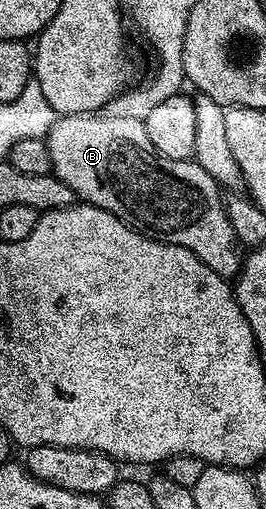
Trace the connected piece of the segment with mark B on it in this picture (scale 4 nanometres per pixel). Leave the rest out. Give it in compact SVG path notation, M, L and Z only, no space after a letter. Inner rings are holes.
M110 112L64 114L56 117L45 141L49 148L51 173L73 188L76 199L117 216L125 225L148 238L185 247L213 268L217 276L231 280L242 270L245 254L233 232L233 224L229 224L220 186L194 160L169 160L161 156L157 148L153 148L153 140L149 140L142 118L117 116Z

